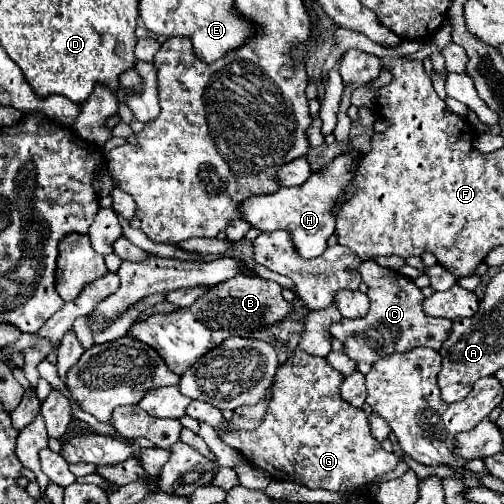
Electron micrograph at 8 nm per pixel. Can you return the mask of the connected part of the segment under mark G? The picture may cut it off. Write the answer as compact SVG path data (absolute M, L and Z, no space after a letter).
M295 350L291 358L279 366L267 414L255 430L229 430L221 410L207 402L193 400L185 414L213 426L225 444L239 450L255 468L269 472L275 480L353 496L371 478L391 472L399 458L393 452L385 452L369 434L365 412L341 398L339 386L343 380L345 376L331 368L325 358Z

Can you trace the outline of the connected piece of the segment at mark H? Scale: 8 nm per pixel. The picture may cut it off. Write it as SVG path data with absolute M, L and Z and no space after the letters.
M355 152L341 154L333 162L323 166L321 172L313 172L311 178L299 188L279 188L269 196L253 196L251 200L245 200L245 204L241 204L241 220L245 220L251 228L257 228L261 232L273 232L273 230L291 232L297 252L307 260L315 258L325 252L327 238L335 230L335 216L333 216L333 212L337 210L335 200L353 192L351 180L355 166L357 166Z

